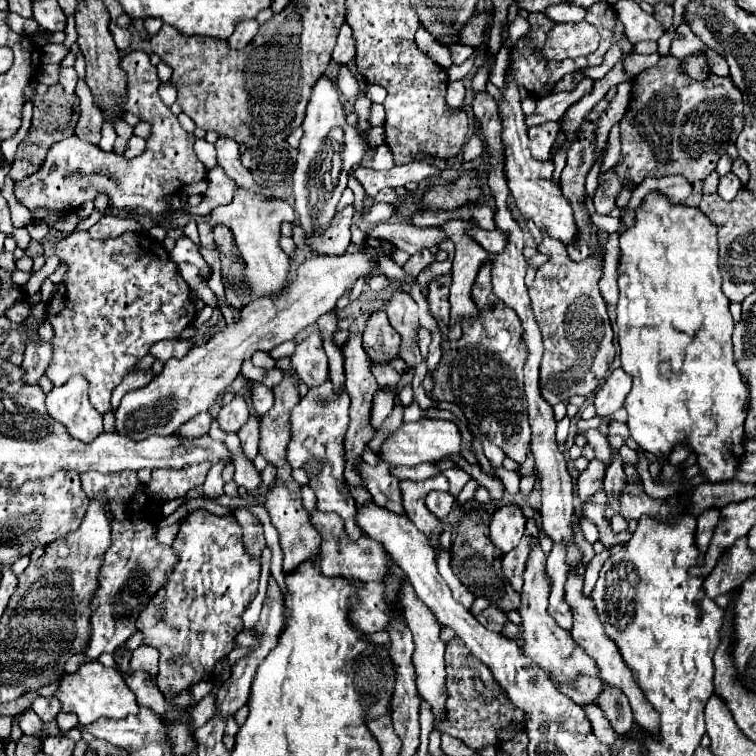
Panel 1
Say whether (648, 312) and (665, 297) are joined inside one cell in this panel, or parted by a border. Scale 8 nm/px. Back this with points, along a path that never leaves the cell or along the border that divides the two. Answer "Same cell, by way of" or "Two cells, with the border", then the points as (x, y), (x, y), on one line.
Same cell, by way of (657, 308)

